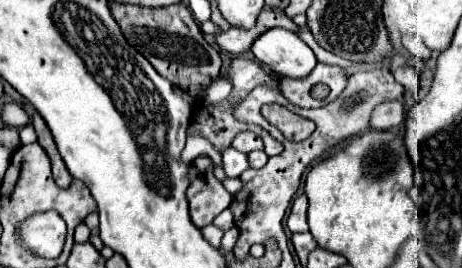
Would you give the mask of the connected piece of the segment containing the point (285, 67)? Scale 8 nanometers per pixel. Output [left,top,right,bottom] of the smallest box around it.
[250,28,318,78]

